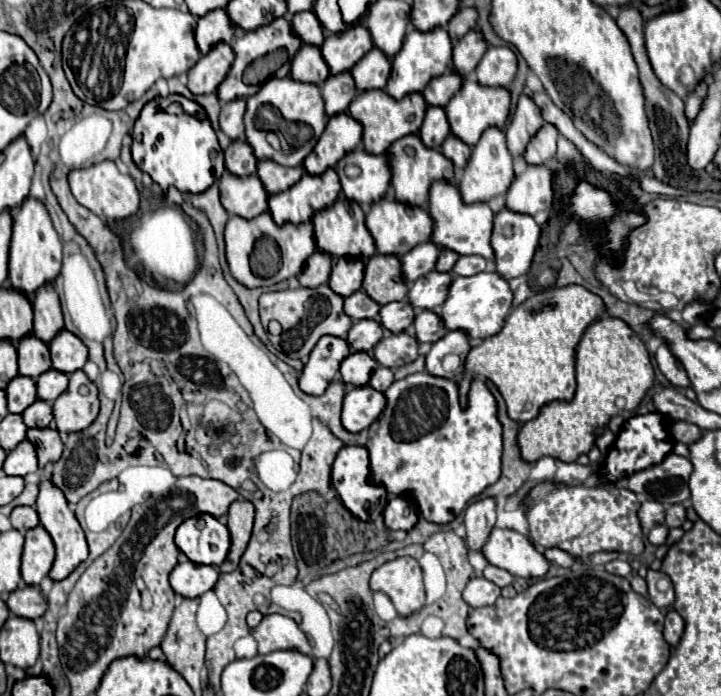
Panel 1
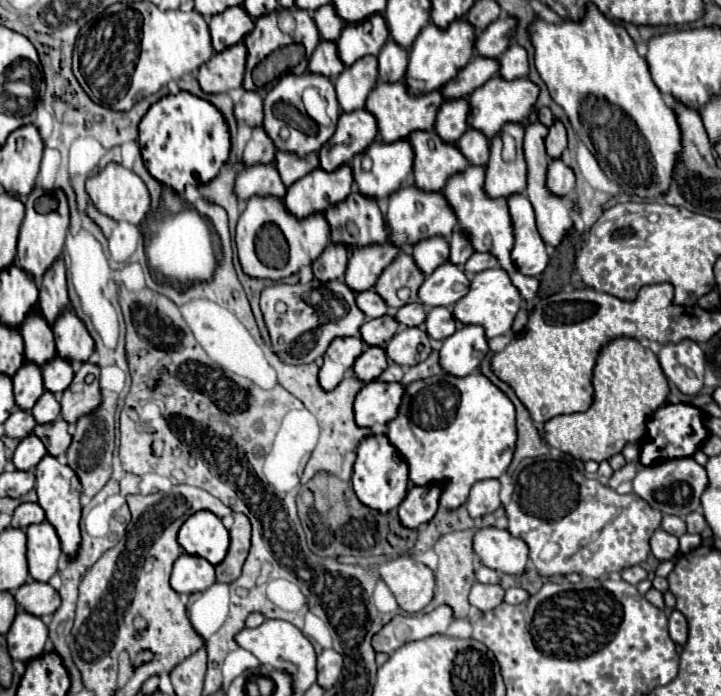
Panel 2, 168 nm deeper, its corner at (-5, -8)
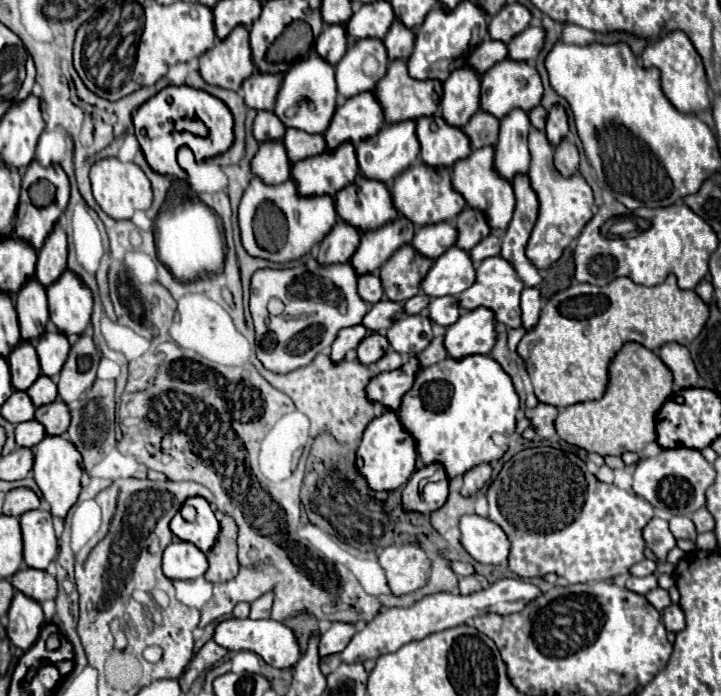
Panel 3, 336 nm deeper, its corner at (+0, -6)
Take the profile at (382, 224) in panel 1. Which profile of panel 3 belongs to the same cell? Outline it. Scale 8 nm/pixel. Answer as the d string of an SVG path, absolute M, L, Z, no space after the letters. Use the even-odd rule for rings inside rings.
M414 162L392 182L392 198L396 210L412 220L418 226L436 224L442 220L454 220L460 210L466 206L466 200L460 192L454 190L450 168L432 168L424 162Z

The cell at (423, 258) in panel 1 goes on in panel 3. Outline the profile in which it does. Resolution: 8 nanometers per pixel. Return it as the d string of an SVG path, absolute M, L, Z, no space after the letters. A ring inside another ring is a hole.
M438 222L438 224L420 226L416 230L416 236L412 240L412 246L420 254L436 260L450 246L456 244L456 238L458 238L458 230L456 230L456 226L452 222Z

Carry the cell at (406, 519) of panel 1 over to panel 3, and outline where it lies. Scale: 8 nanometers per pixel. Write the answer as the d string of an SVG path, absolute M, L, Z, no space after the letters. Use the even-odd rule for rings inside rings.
M438 464L422 466L422 468L418 468L418 470L410 476L408 484L406 484L404 490L402 490L402 500L404 500L404 508L406 508L406 510L416 510L416 512L428 512L428 510L430 510L428 504L422 500L422 494L420 494L420 490L418 490L418 482L420 482L422 478L432 476L432 474L436 472L436 468L438 468Z

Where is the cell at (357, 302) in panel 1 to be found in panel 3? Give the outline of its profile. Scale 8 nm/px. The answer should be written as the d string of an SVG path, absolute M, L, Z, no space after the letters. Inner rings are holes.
M362 274L358 276L358 294L362 296L362 300L366 302L380 302L384 298L384 290L382 290L382 282L378 274Z

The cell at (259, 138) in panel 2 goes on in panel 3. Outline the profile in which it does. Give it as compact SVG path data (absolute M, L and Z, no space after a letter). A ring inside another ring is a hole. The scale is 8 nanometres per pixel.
M260 110L254 120L254 136L258 142L264 140L278 140L286 132L286 126L272 110Z

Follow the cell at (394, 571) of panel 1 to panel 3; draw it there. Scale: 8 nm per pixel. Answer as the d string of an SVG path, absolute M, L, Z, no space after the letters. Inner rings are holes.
M410 542L402 546L386 546L382 548L378 562L386 570L388 586L396 596L410 594L426 584L430 560L420 544Z

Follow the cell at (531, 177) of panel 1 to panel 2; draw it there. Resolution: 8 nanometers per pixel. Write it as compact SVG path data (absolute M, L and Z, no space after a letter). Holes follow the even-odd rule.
M551 160L547 168L547 188L553 196L567 196L575 188L575 174L561 160Z

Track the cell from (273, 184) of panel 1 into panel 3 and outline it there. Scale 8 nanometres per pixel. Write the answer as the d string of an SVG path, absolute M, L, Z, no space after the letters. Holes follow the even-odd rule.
M288 128L284 134L284 144L288 150L290 162L304 160L310 156L318 156L326 152L326 140L324 134L308 134L298 128Z

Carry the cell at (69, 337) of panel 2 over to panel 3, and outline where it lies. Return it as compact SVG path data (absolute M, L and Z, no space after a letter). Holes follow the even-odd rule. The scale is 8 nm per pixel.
M64 270L48 288L50 320L64 334L84 334L92 314L92 292L72 270Z

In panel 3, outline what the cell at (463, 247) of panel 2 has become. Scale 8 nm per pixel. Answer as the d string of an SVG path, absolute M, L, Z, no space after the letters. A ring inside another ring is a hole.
M468 206L458 214L454 224L458 228L456 246L460 246L464 250L470 250L472 246L476 246L482 238L486 238L492 232L486 216L480 210L474 210Z

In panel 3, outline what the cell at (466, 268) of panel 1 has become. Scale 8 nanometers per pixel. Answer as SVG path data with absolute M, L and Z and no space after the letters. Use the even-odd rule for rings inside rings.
M490 234L486 236L484 240L480 240L480 244L476 244L472 250L470 250L470 256L472 260L478 264L482 262L484 258L490 258L490 256L498 256L500 254L500 238L496 234Z

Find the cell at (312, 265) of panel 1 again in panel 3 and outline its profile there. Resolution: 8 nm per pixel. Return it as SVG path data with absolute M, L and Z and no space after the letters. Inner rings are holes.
M338 220L332 232L328 232L328 236L324 236L324 240L320 242L318 260L320 264L348 262L356 252L358 244L360 244L360 230L344 220Z

